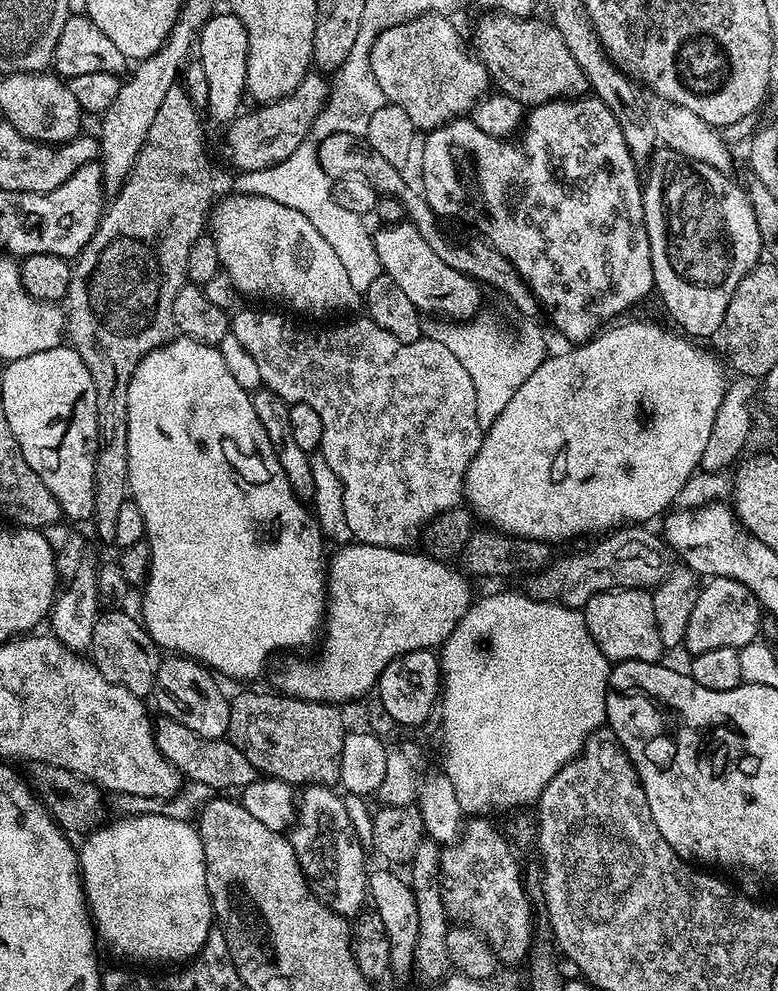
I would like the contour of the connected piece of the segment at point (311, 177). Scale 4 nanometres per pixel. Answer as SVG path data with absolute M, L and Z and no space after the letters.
M309 138L302 142L302 146L298 146L298 150L294 150L294 154L290 154L290 158L266 170L239 173L235 177L235 191L246 196L274 198L274 202L282 202L282 206L290 206L290 210L298 210L298 214L310 218L314 230L318 230L318 234L326 238L326 243L334 250L334 254L338 254L338 259L341 260L350 282L354 285L354 290L362 294L370 290L374 278L382 274L378 250L374 250L372 241L373 233L370 228L368 232L367 226L364 225L365 217L350 214L350 210L345 210L344 207L338 206L338 202L334 202L332 180L318 162L316 145L317 141Z

